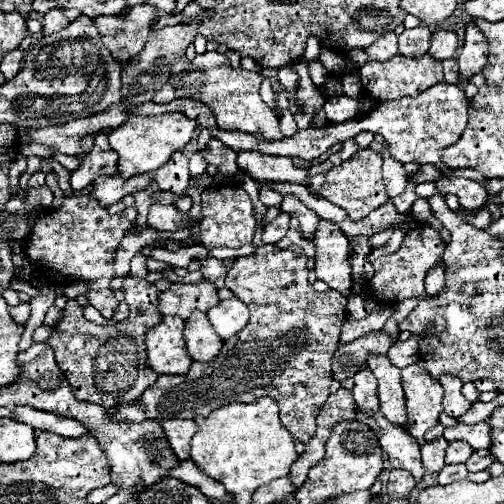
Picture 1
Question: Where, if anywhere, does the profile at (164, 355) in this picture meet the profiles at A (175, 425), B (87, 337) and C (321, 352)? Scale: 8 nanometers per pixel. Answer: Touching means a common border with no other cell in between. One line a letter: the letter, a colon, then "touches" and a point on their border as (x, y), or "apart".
A: apart
B: touches (145, 348)
C: touches (177, 374)

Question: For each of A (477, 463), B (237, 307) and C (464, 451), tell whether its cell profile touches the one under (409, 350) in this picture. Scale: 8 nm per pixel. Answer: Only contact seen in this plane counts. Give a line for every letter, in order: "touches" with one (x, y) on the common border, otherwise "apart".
A: apart
B: apart
C: apart

